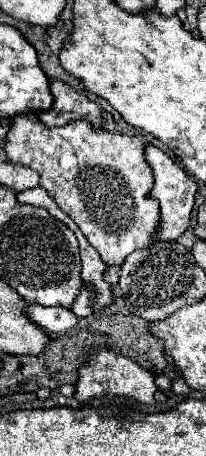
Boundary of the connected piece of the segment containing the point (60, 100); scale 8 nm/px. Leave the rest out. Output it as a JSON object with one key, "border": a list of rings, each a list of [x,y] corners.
{"border":[[[53,80],[51,94],[55,98],[53,108],[39,114],[39,120],[51,128],[65,126],[73,120],[87,120],[95,130],[103,128],[103,110],[97,102],[89,100],[83,92],[71,88],[65,82]]]}

